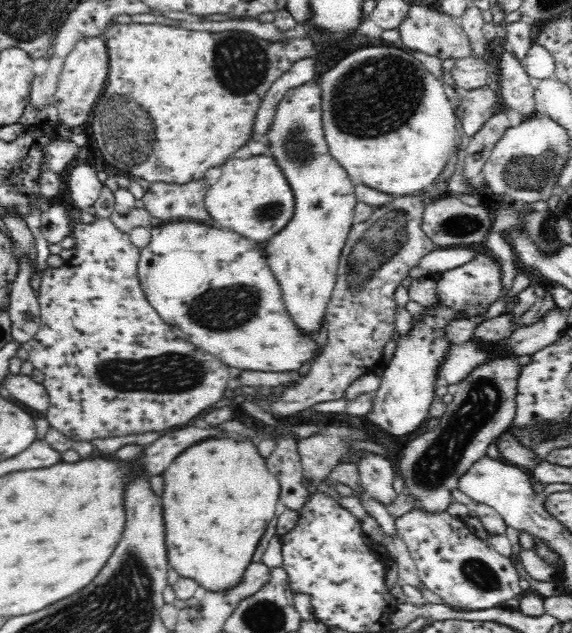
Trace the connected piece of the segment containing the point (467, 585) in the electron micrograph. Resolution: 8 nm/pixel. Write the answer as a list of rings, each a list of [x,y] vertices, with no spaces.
[[[416,508],[406,514],[395,517],[399,539],[409,550],[410,558],[416,563],[418,576],[425,584],[425,588],[439,597],[446,604],[456,609],[488,610],[503,606],[507,600],[520,596],[522,589],[514,565],[510,559],[500,554],[487,540],[480,539],[466,527],[463,518],[451,516],[446,512],[429,512]]]

